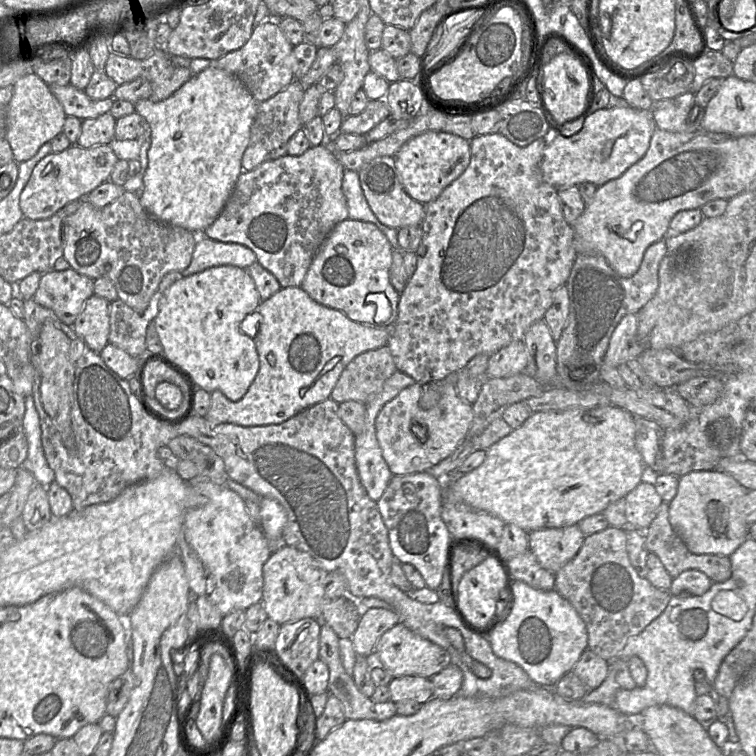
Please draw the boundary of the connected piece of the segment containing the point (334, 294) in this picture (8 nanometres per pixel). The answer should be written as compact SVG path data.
M346 219L337 224L316 253L301 287L316 302L342 311L351 320L391 327L398 316L401 294L390 282L393 248L372 223Z

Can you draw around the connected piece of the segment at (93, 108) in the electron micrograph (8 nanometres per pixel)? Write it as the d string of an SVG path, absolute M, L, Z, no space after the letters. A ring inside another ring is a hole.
M71 84L65 86L48 85L51 93L62 105L66 117L73 116L80 120L97 118L110 112L114 98L104 100L92 100L82 90L78 90Z

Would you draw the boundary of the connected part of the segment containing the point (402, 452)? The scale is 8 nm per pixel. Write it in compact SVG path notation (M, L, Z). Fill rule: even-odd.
M450 379L416 382L402 390L382 408L376 420L377 439L392 475L425 472L449 457L467 439L473 417L472 405L458 395ZM419 425L425 426L427 435Z

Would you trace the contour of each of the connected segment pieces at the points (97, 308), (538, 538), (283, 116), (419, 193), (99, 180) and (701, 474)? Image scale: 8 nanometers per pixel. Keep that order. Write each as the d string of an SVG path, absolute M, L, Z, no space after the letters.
M94 294L87 299L72 326L75 333L96 353L100 353L109 343L109 314L110 302Z
M578 524L534 530L528 533L529 551L544 569L555 574L576 556L584 538Z
M299 80L278 92L268 100L259 103L256 118L251 127L250 142L242 158L242 171L252 171L263 162L278 159L287 153L288 142L303 126L299 117L299 106L306 88Z
M428 131L405 143L394 159L407 194L422 204L429 204L467 169L471 159L470 141L444 131Z
M110 144L91 148L71 145L62 152L51 152L34 167L20 194L19 206L23 217L30 220L48 219L70 202L86 199L90 192L109 180L118 160Z
M717 470L693 471L679 477L668 518L688 550L697 555L730 556L747 538L750 525L737 510L737 501L748 492L731 476Z

